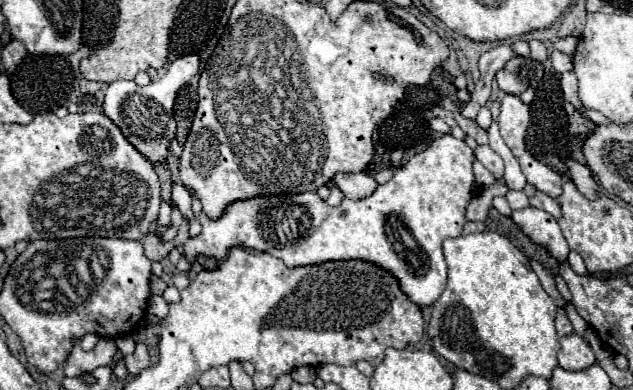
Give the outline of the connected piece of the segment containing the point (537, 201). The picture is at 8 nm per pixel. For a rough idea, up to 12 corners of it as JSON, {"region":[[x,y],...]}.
{"region":[[538,192],[530,206],[546,210],[556,220],[562,216],[560,206],[550,196]]}

